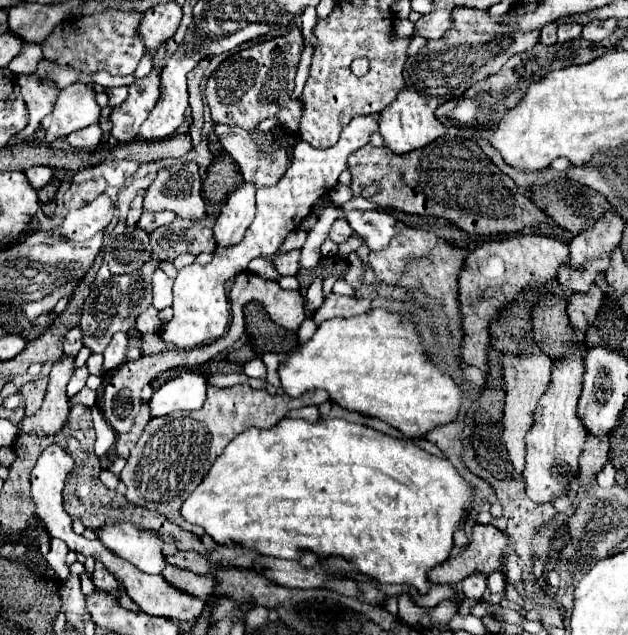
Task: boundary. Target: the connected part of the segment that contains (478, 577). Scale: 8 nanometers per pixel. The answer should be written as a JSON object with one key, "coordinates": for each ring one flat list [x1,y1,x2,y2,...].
{"coordinates":[[471,574,471,578,465,578,461,582,461,592,467,598,475,598,481,600,483,592,487,588,487,578,483,578,483,574]]}

